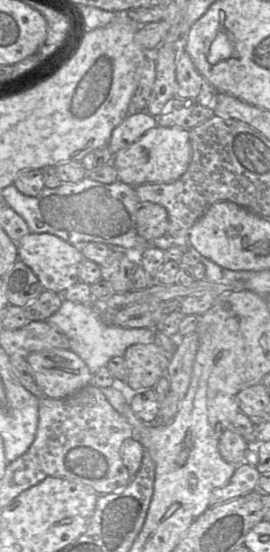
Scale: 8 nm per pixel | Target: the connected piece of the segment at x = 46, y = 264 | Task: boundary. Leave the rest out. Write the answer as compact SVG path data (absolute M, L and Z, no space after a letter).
M30 232L17 246L18 259L33 271L44 289L60 293L78 282L78 269L85 258L75 245L52 234Z

